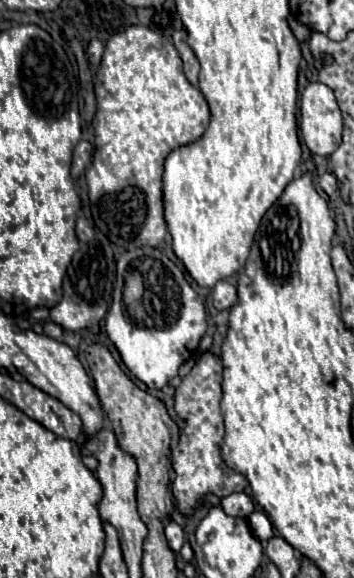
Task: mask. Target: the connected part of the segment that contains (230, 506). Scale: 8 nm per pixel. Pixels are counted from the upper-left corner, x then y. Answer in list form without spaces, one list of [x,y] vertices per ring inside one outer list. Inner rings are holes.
[[[231,493],[231,495],[223,497],[221,507],[231,517],[249,517],[253,513],[253,509],[255,509],[251,497],[247,497],[245,493]]]

